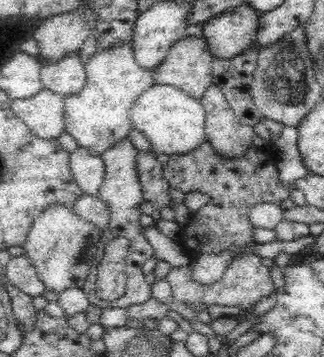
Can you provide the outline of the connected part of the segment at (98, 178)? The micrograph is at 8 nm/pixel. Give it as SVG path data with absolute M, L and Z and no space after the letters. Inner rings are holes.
M79 146L70 155L70 163L74 179L82 193L98 196L105 180L105 160L101 154L93 154L89 148Z

